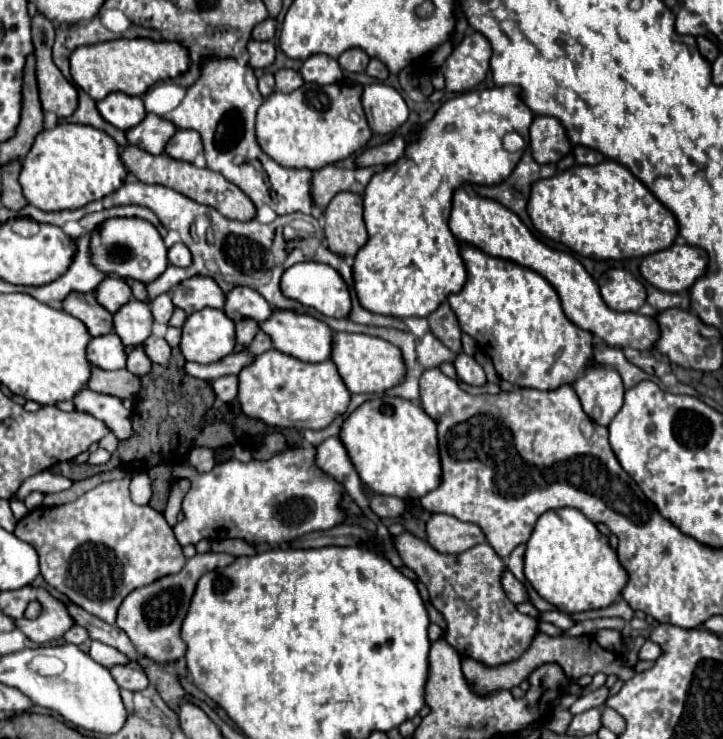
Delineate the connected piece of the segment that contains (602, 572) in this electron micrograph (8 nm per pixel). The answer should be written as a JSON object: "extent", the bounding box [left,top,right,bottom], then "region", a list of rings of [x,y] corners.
{"extent":[524,507,628,613],"region":[[[562,507],[546,511],[534,525],[526,543],[524,575],[542,599],[566,613],[582,613],[608,607],[628,583],[616,551],[596,525],[578,509]]]}

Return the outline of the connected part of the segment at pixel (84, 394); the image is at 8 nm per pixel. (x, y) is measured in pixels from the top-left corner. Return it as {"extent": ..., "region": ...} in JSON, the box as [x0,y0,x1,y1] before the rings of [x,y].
{"extent":[74,389,134,441],"region":[[[80,389],[74,395],[74,405],[78,411],[86,411],[96,419],[104,421],[106,427],[118,437],[118,441],[126,441],[134,435],[130,411],[124,409],[122,401],[112,395],[94,393],[90,389]]]}

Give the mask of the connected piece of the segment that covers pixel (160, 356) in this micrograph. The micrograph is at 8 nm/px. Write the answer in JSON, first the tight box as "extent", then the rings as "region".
{"extent":[142,335,170,365],"region":[[[150,335],[150,337],[142,343],[142,349],[144,349],[144,353],[148,355],[148,359],[150,359],[152,363],[166,365],[168,359],[170,359],[170,345],[168,345],[162,337]]]}

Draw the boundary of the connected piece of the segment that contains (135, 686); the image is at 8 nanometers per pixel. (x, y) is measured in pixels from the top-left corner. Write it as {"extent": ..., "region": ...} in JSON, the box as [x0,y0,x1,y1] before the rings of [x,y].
{"extent":[110,665,150,691],"region":[[[114,665],[114,667],[110,667],[110,673],[112,673],[114,681],[120,685],[120,689],[142,691],[150,685],[150,681],[144,677],[144,673],[132,665]]]}

